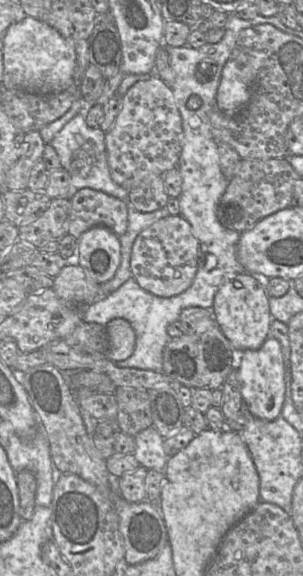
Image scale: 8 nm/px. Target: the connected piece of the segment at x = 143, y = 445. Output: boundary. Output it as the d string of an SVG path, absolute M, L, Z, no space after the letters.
M154 426L148 427L134 436L134 456L147 470L153 469L164 472L168 456L163 447L164 438Z

